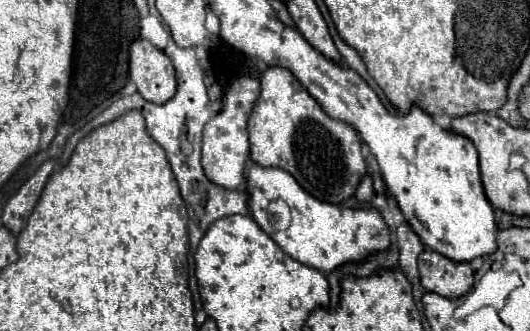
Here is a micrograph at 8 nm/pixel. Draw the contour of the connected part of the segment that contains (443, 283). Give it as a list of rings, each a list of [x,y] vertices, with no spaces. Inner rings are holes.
[[[429,248],[419,256],[419,274],[427,292],[435,292],[445,298],[467,294],[475,282],[469,262],[449,260]]]

